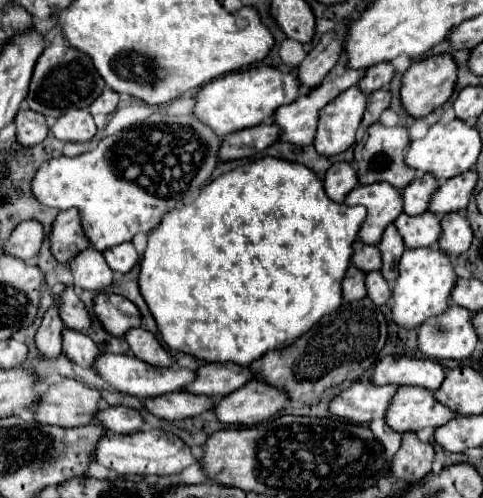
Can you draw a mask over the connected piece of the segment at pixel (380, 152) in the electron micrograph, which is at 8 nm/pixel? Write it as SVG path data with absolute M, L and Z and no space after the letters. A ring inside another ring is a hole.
M379 123L371 125L363 139L359 143L355 143L355 171L357 171L357 179L359 185L371 185L371 183L389 183L395 189L403 189L405 185L411 183L411 179L415 177L413 169L407 169L403 163L403 157L407 153L407 145L409 145L409 135L407 129L397 125L397 127L383 127Z

